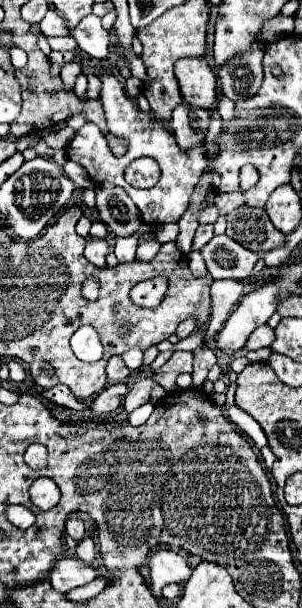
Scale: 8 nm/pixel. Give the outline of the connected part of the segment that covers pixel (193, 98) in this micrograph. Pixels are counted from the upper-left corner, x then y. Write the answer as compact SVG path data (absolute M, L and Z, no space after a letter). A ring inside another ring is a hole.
M183 58L175 62L175 76L187 104L205 110L217 106L217 76L205 58Z

